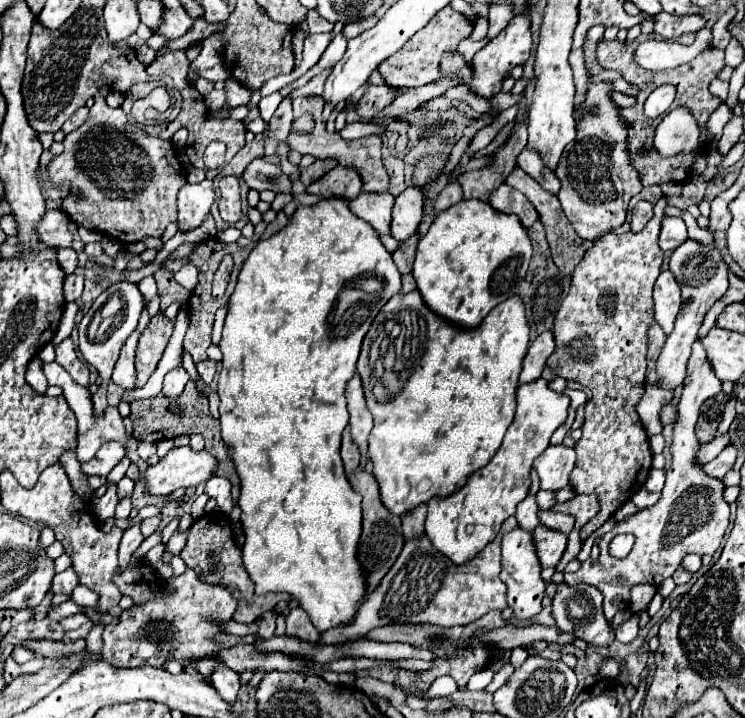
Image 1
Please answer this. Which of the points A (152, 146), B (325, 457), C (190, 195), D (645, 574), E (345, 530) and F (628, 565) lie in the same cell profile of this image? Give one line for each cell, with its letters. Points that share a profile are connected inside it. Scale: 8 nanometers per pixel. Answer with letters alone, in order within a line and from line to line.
A
B E
C
D F

